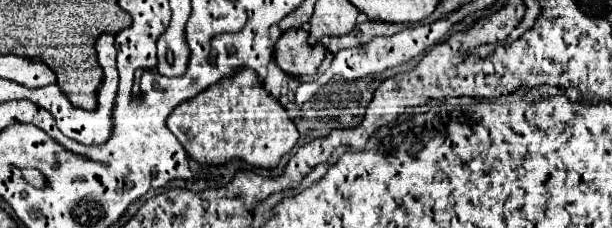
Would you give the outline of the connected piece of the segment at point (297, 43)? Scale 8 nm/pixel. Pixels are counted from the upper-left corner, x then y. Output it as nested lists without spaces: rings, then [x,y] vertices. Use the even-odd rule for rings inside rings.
[[[290,29],[278,39],[274,61],[290,77],[314,75],[324,59],[324,53],[326,49],[322,45],[310,47],[308,33],[304,29]]]

